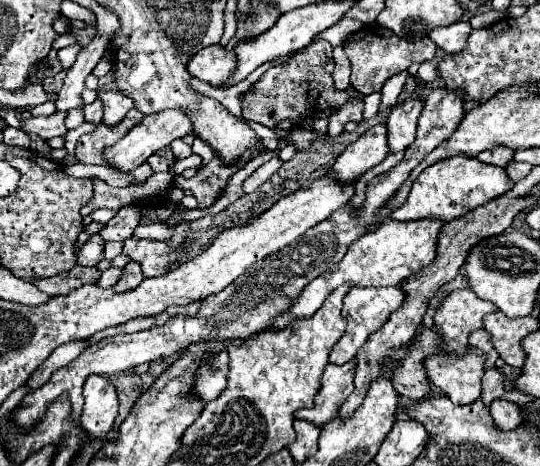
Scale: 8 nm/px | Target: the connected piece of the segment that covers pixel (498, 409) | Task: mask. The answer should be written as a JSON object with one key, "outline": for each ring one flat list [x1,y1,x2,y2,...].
{"outline":[[496,399,490,405,490,411,492,411,496,427,500,427,504,431,512,431,514,427,518,427,522,423,522,419,520,419,520,407,516,403,512,403,512,401]]}

